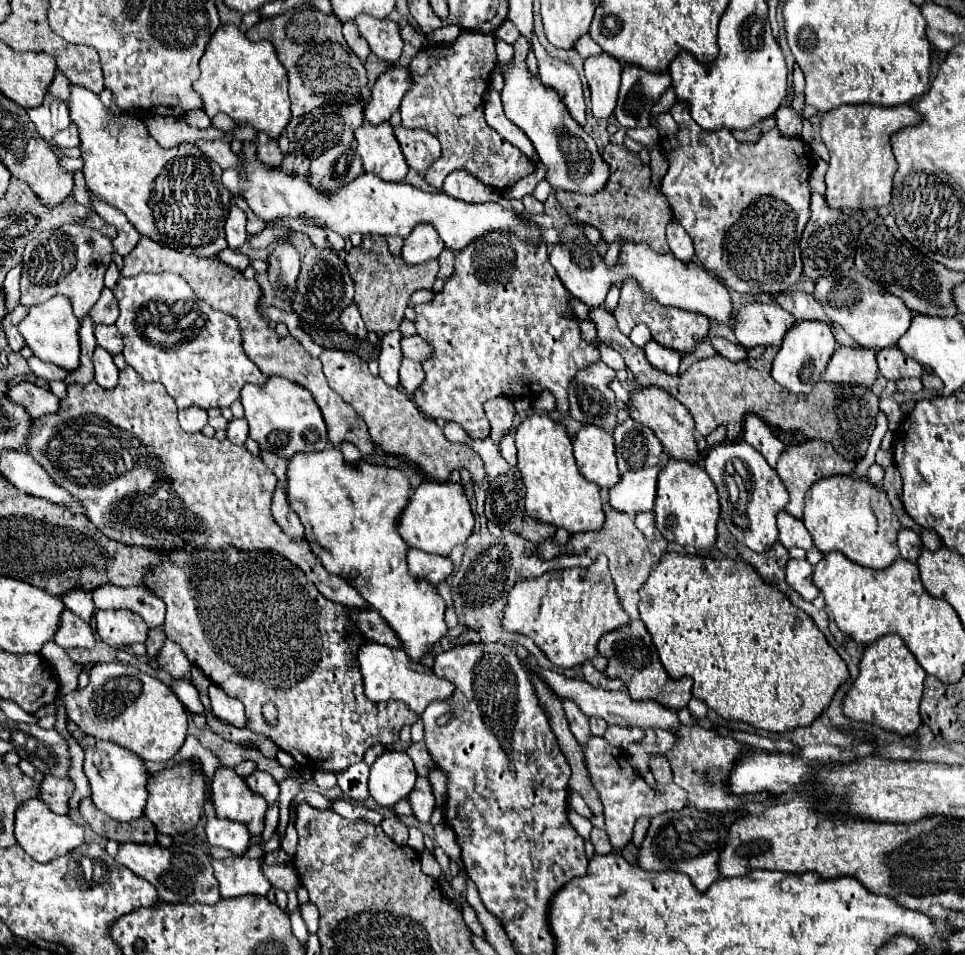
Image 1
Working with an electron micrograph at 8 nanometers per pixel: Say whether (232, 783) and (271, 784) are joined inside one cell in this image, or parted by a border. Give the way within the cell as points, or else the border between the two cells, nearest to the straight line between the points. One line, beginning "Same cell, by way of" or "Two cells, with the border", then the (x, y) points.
Two cells, with the border (244, 779), (246, 781), (247, 787), (249, 787), (249, 789), (253, 791), (253, 793), (256, 793), (258, 796), (264, 797), (266, 804), (268, 806)

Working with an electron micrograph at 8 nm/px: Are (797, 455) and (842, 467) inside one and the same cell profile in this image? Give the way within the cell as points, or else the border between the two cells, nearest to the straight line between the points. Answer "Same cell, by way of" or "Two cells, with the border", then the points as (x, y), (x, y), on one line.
Same cell, by way of (838, 460)

